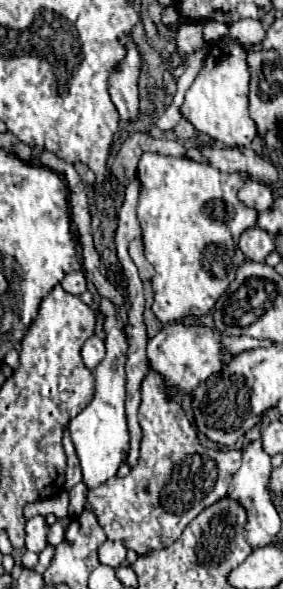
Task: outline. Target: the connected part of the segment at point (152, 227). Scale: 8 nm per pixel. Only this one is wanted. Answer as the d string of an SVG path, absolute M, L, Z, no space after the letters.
M147 152L147 154L141 156L139 168L137 168L137 178L141 180L141 186L143 186L141 196L139 196L139 206L137 206L137 218L139 218L141 228L143 228L145 258L147 258L147 260L153 264L153 268L155 268L155 276L153 276L153 280L151 280L153 298L155 298L155 302L153 302L153 312L155 312L155 316L157 316L163 324L169 324L169 322L177 322L177 320L181 320L181 318L185 318L185 316L189 316L189 314L199 314L199 316L201 316L201 314L211 312L213 306L215 306L215 302L219 300L219 296L221 296L221 294L227 290L227 286L233 282L237 266L243 264L243 260L245 260L243 252L237 248L237 240L239 240L237 236L241 236L243 230L255 226L255 222L257 222L257 210L255 210L255 208L247 208L247 206L237 198L237 192L239 192L239 188L243 186L243 178L241 178L239 174L225 174L225 172L221 172L221 170L209 166L209 164L199 164L199 162L189 160L189 158L185 158L185 156L183 156L183 158L173 158L173 156L161 156L161 154L151 154L151 152Z

